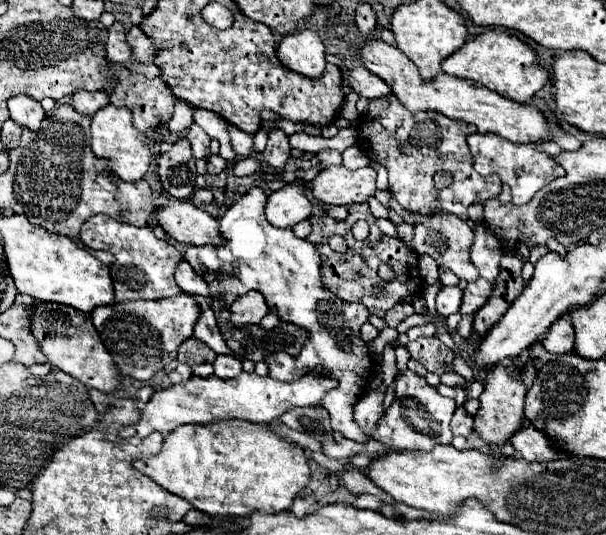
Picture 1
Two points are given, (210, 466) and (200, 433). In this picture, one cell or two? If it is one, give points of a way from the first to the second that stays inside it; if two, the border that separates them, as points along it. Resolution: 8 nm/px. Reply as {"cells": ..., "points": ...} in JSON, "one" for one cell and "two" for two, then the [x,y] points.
{"cells":"one","points":[[208,448]]}

